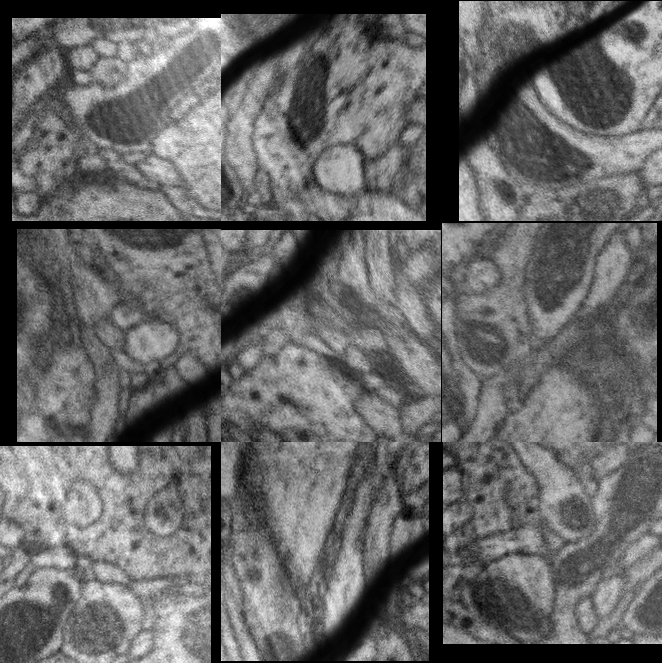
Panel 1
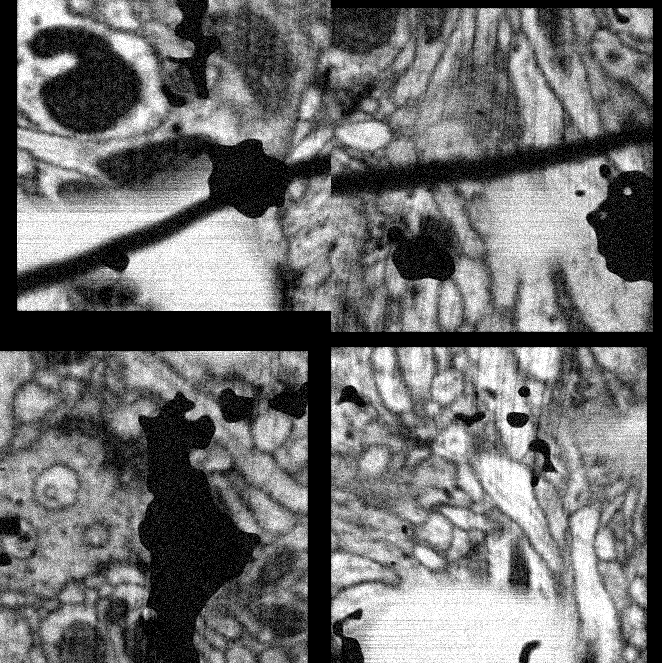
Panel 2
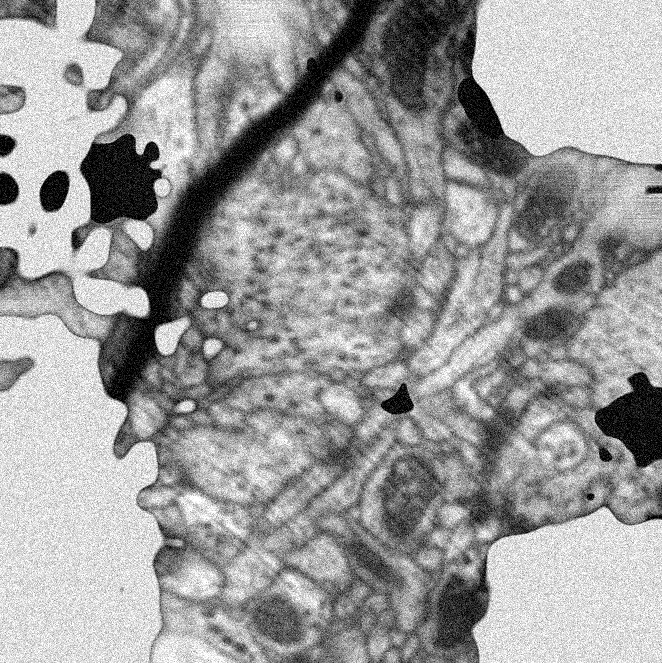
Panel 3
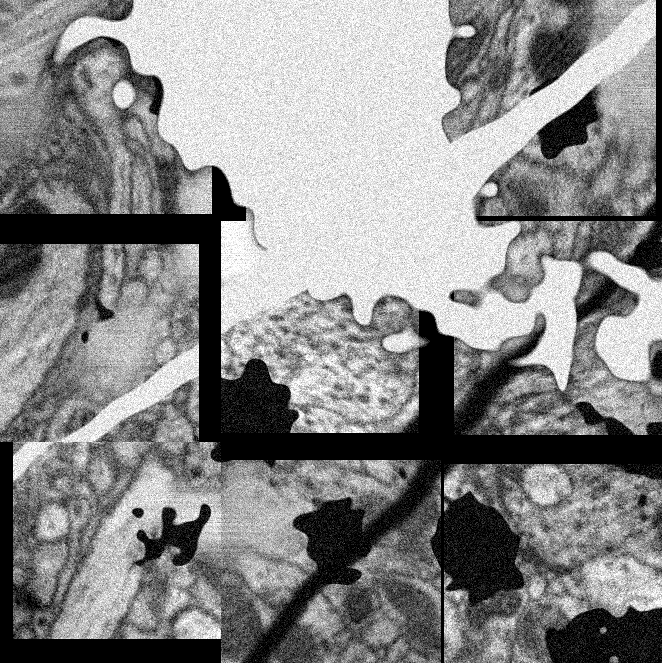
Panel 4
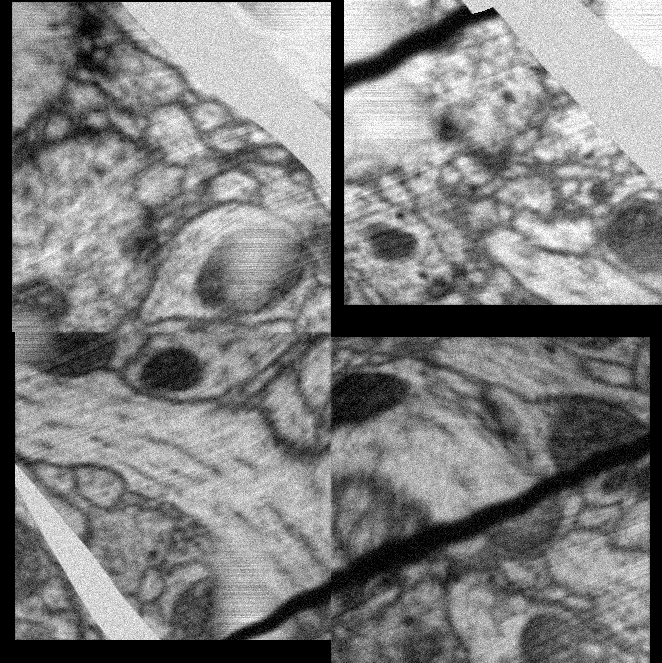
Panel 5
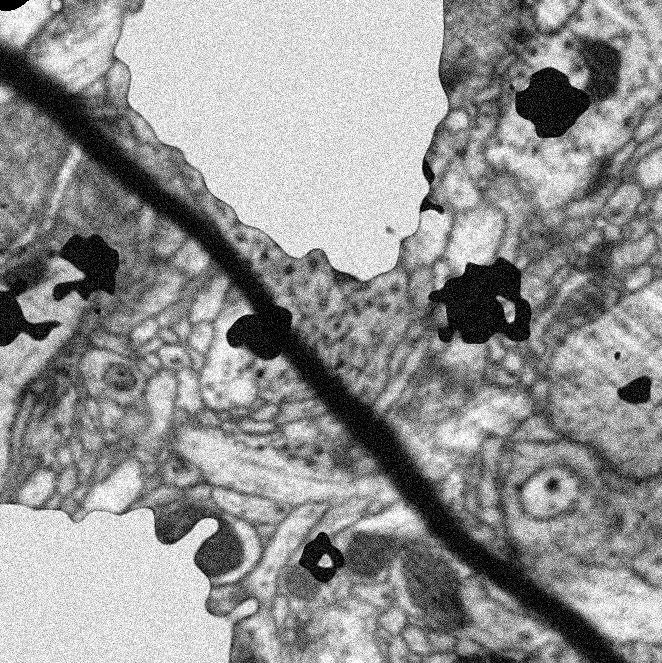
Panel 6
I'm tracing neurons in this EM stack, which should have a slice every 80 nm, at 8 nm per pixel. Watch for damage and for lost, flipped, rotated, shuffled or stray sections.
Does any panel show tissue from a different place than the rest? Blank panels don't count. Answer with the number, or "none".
5

